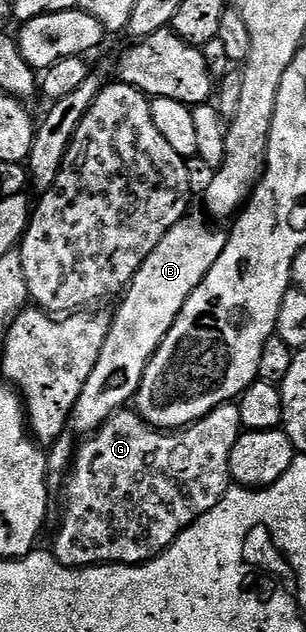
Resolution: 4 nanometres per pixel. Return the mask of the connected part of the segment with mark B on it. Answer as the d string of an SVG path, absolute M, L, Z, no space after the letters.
M184 217L162 236L158 248L146 256L119 299L120 308L111 317L112 326L108 329L106 344L102 344L98 364L94 364L94 372L90 372L90 380L86 380L82 396L78 396L78 404L72 410L71 433L91 435L111 414L125 409L135 399L142 376L154 352L158 352L162 340L166 340L166 332L174 328L178 312L182 312L194 288L198 288L210 268L214 268L214 260L222 256L228 234L211 230L192 217Z

